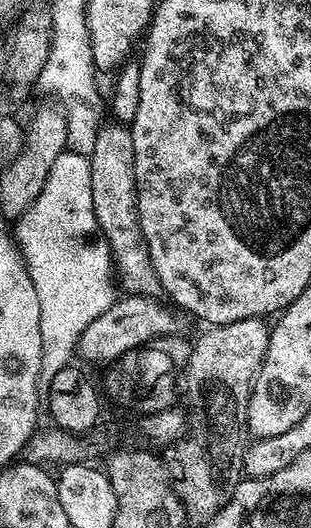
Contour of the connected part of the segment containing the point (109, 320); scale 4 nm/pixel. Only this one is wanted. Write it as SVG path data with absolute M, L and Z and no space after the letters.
M130 293L116 298L115 303L109 305L109 309L105 309L105 313L101 313L99 317L93 317L93 321L85 325L84 331L79 335L78 358L83 358L84 364L109 365L124 355L126 351L142 347L150 339L157 339L161 335L168 334L170 327L167 326L170 325L171 319L163 312L162 305L157 302L159 301L156 298Z

